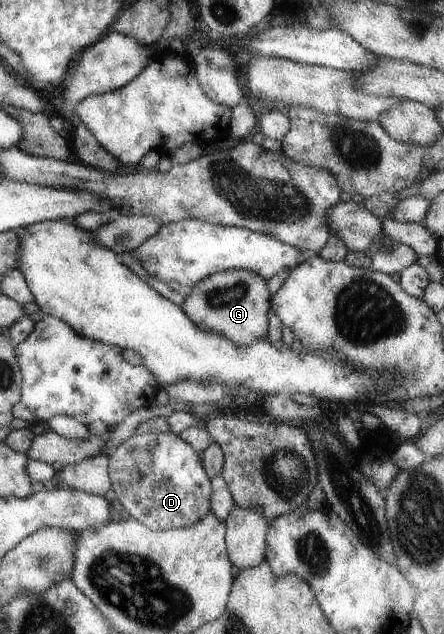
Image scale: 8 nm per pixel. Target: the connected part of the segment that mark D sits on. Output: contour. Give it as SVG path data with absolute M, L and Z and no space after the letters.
M171 432L133 434L108 455L108 476L114 496L147 529L189 527L209 512L209 478L192 449Z

